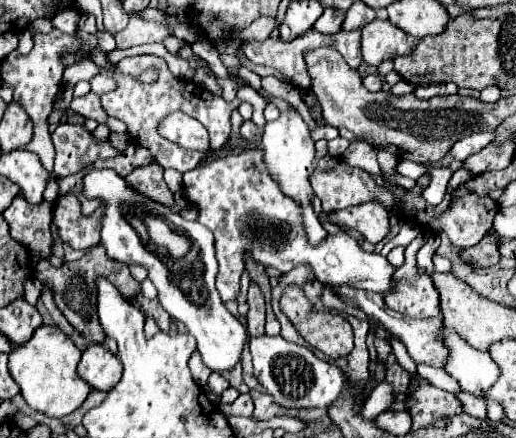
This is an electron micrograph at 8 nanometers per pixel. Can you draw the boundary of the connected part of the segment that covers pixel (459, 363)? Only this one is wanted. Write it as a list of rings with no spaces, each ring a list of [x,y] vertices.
[[[447,329],[441,331],[443,341],[451,349],[451,359],[445,365],[445,371],[455,377],[463,391],[483,397],[491,385],[499,379],[499,365],[491,359],[489,353],[475,351],[455,333]]]

